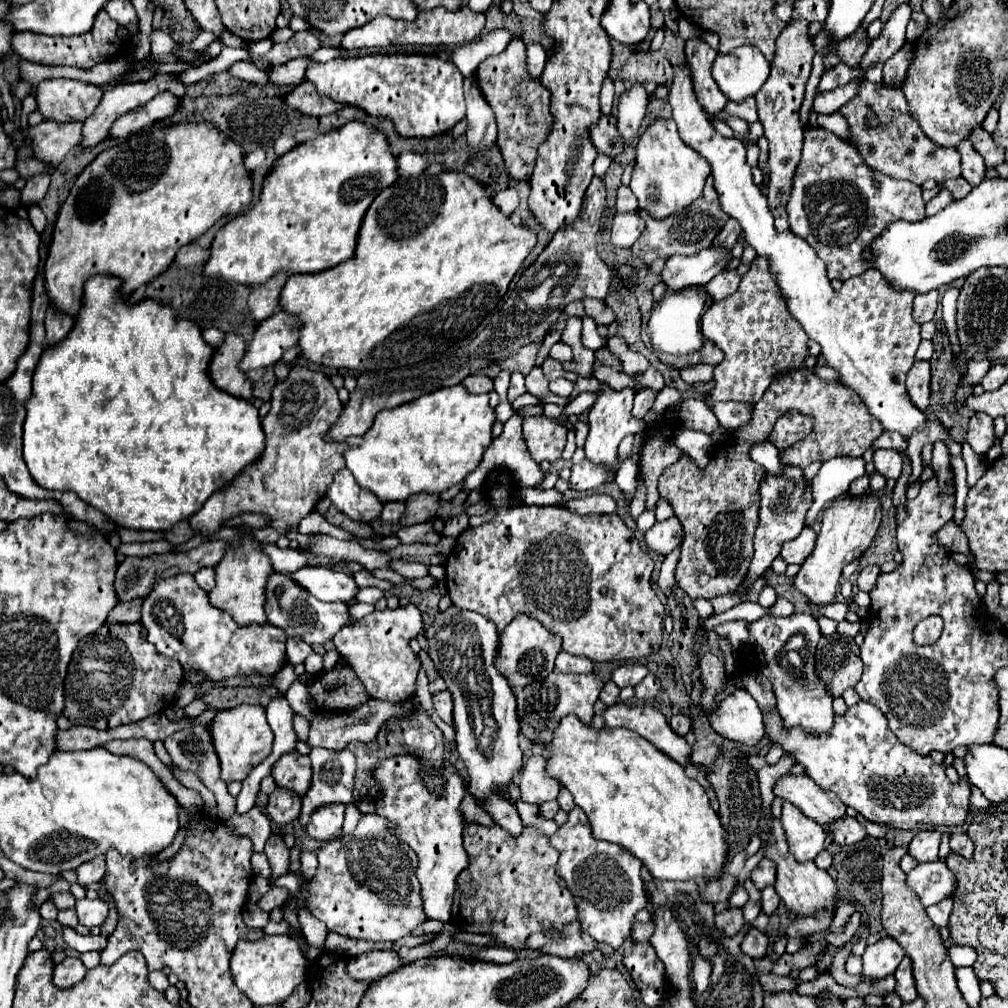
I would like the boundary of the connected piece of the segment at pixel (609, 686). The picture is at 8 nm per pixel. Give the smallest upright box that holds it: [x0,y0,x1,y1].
[599,681,619,705]

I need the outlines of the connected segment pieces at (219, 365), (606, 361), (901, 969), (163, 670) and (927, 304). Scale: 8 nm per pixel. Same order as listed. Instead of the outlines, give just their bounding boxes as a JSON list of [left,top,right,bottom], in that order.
[[209,333,251,399],[593,345,622,368],[895,957,917,1003],[63,623,183,729],[913,291,939,323]]

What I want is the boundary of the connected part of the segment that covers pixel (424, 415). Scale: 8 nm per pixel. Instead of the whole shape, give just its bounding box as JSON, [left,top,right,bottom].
[347,385,495,503]

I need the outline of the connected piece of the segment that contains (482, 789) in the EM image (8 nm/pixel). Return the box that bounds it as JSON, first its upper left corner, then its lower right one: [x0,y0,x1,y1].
[425,605,523,807]

